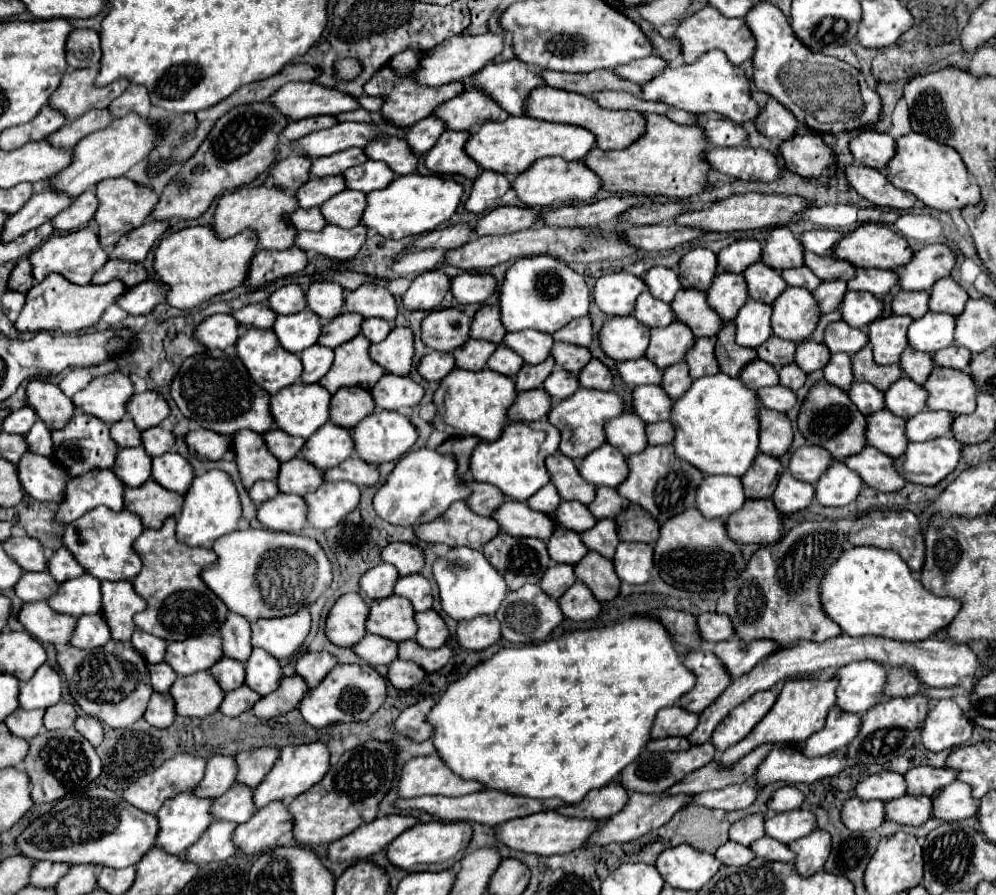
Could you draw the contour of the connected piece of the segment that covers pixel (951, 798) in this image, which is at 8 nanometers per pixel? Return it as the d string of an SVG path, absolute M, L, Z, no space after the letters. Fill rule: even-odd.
M952 781L952 785L938 789L932 795L932 803L934 817L942 821L962 821L974 817L978 811L978 805L970 795L970 785L962 781Z

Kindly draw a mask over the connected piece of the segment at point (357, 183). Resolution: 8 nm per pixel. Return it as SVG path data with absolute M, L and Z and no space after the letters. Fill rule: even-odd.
M366 161L364 165L356 165L344 173L346 187L358 189L362 193L370 193L374 189L384 189L394 181L392 169L384 165L384 161Z

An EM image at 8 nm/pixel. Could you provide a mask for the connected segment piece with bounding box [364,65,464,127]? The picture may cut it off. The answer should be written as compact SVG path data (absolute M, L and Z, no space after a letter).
M390 65L380 67L372 79L364 85L364 93L366 95L380 95L384 97L384 109L382 109L382 117L398 127L412 127L416 121L428 117L438 105L446 103L448 99L460 95L464 91L464 83L462 81L452 81L448 85L440 85L440 87L428 87L428 85L420 85L416 81L416 71L410 71L408 75L400 75L396 69L392 69Z

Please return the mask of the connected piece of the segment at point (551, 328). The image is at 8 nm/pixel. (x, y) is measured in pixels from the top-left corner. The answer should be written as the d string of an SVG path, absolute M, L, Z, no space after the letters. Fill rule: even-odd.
M550 255L518 259L506 271L498 297L500 319L506 331L536 329L542 333L554 333L556 329L568 325L572 319L588 315L588 305L590 295L584 277L570 269L564 261Z

